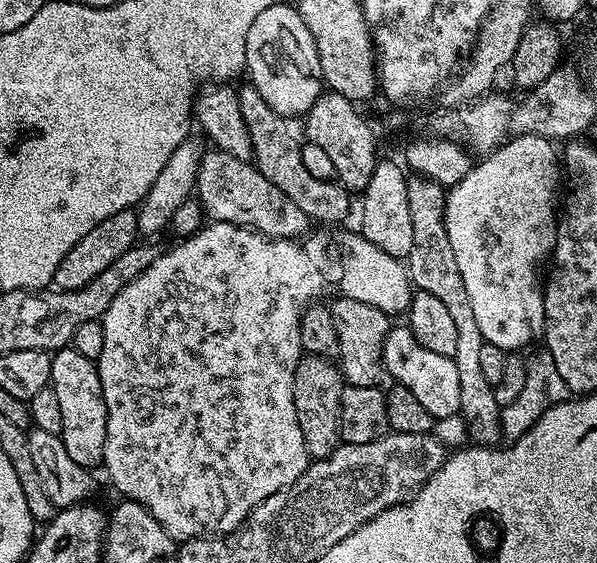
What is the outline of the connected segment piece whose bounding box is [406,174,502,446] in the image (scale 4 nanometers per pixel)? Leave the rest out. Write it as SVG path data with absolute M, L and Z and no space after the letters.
M413 175L408 181L408 194L411 225L414 228L414 242L406 259L409 277L417 289L426 294L434 294L443 302L452 315L454 327L458 329L458 350L454 350L452 361L458 366L458 383L462 402L459 415L468 424L467 439L476 446L496 446L501 443L500 430L501 407L496 401L494 385L486 382L481 369L480 351L484 345L482 330L474 319L474 309L470 306L470 294L462 286L462 274L458 274L458 261L454 258L454 249L450 246L450 234L446 234L444 225L444 201L446 188L438 181L424 175Z

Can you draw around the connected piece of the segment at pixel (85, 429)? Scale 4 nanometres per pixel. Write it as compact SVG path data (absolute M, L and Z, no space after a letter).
M65 346L52 356L52 383L54 394L58 394L58 403L62 410L62 430L58 434L66 446L73 462L89 470L103 465L106 446L106 398L102 394L102 382L97 361L78 354L71 346Z

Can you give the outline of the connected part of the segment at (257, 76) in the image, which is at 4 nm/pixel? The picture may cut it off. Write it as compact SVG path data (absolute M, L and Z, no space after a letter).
M277 2L274 6L270 6L270 10L262 10L262 14L258 14L258 18L254 18L254 29L262 30L262 28L280 28L280 32L284 37L281 38L280 44L284 48L288 48L288 56L276 56L272 61L249 59L247 71L252 72L251 87L259 88L262 98L266 98L268 105L278 113L279 116L285 118L303 117L314 106L314 102L320 97L322 91L322 77L320 75L320 64L316 60L318 58L318 50L314 46L314 38L307 34L302 34L304 23L300 17L300 13L296 11L291 3Z

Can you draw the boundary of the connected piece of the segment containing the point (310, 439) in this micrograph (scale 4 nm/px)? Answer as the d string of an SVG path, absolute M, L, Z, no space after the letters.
M301 355L294 370L294 410L298 410L298 426L302 426L302 438L306 442L309 457L324 460L335 448L340 447L342 390L345 386L344 373L331 359Z

